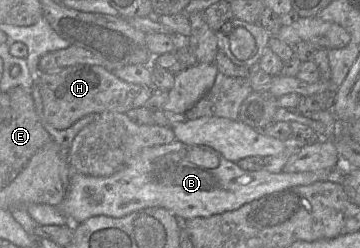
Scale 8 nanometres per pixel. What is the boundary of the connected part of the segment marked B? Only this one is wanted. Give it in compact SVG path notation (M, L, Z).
M175 140L170 144L144 148L111 176L96 177L73 172L68 193L56 207L72 224L98 215L120 218L149 207L165 208L185 222L195 217L211 217L237 210L254 200L291 187L339 180L344 172L342 165L337 170L298 173L270 173L265 169L248 171L225 159L218 151L214 154L203 147L188 146Z

